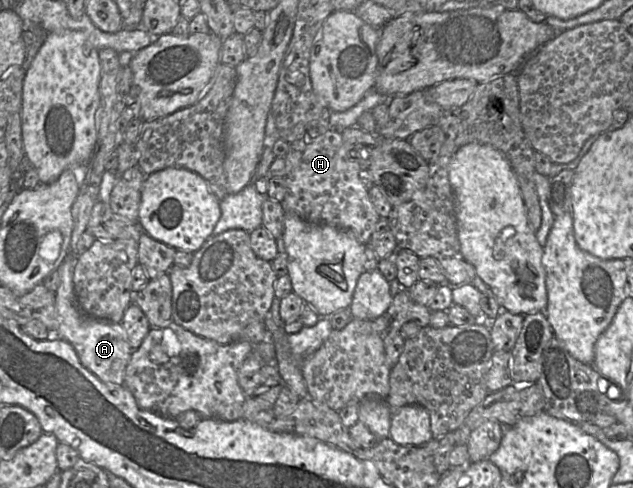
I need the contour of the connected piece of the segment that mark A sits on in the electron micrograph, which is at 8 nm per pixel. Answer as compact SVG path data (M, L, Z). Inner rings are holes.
M70 253L63 263L57 268L60 275L60 284L55 292L55 296L59 326L56 331L56 335L53 336L57 336L58 338L68 341L75 349L81 364L101 381L105 383L123 385L125 370L133 350L131 349L121 323L110 323L91 318L85 315L78 307L73 284L75 261L76 257Z

